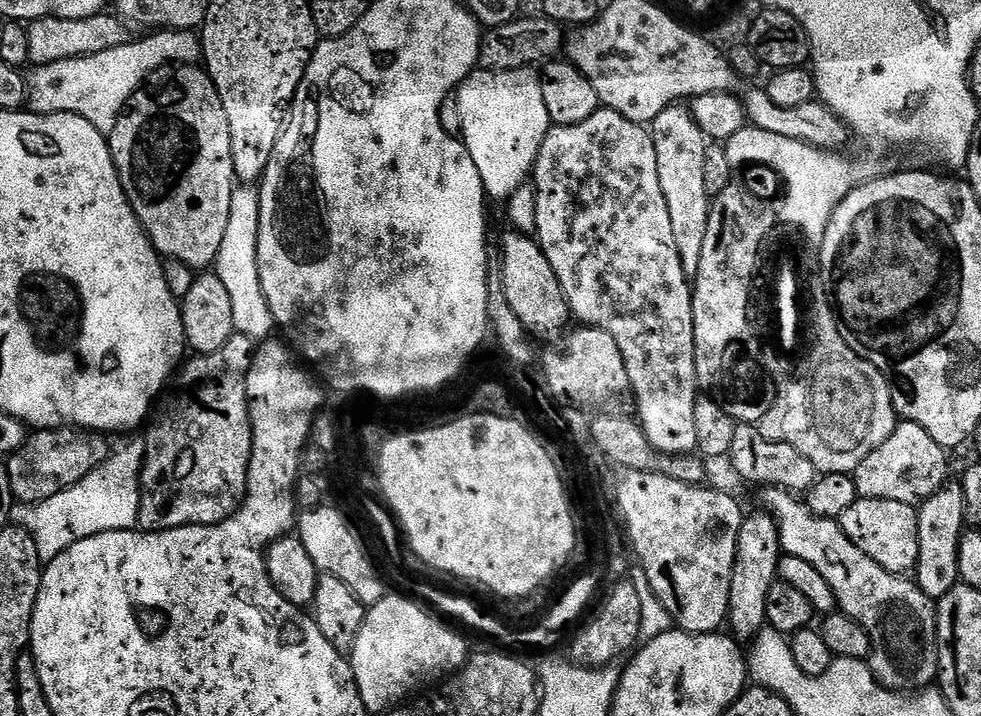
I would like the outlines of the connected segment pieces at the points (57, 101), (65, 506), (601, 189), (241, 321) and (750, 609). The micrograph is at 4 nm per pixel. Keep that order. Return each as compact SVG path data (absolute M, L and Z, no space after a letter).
M156 30L151 34L153 36L145 40L133 39L117 48L102 50L102 54L39 65L36 73L30 76L31 111L41 114L69 112L86 118L86 122L93 124L99 132L111 132L132 98L145 87L144 79L151 72L177 62L188 66L201 59L202 40L195 31Z
M137 438L129 442L125 448L120 448L111 453L108 459L93 468L82 482L62 490L62 494L54 494L54 498L46 498L37 504L17 503L13 507L10 517L11 523L27 528L28 533L34 538L38 546L38 558L47 562L58 558L74 542L82 542L94 534L103 532L126 532L137 527L140 519L140 469L144 466L144 441Z
M601 107L599 112L586 118L586 122L561 124L553 127L542 142L542 150L536 159L534 187L536 189L536 231L534 236L540 249L546 254L556 275L556 280L562 286L564 297L568 300L569 313L575 319L577 316L581 325L589 328L601 328L606 334L610 334L610 338L614 338L614 342L618 342L618 350L622 350L622 362L626 362L626 374L630 378L631 395L636 396L637 413L635 412L635 415L652 447L657 452L666 452L670 456L695 453L698 430L694 426L694 406L698 395L698 385L695 373L696 343L694 342L692 288L689 277L685 276L684 267L678 258L678 246L674 246L674 230L670 226L670 210L666 210L666 194L662 194L662 182L658 182L658 154L654 150L651 131L645 125L630 122L614 109L605 107Z
M236 186L232 189L232 197L230 198L230 222L226 226L226 234L222 237L222 246L216 255L216 262L214 265L214 275L220 279L222 286L226 286L226 291L230 293L230 310L234 310L234 326L236 332L241 336L249 336L253 342L263 342L273 335L272 328L277 327L276 319L272 317L272 311L268 305L266 294L262 290L262 282L258 274L258 238L260 237L260 193L252 186Z
M745 515L744 525L740 527L736 543L736 561L730 582L730 602L728 603L727 623L732 624L731 631L737 637L755 637L768 619L766 612L766 594L770 594L770 586L778 578L780 567L780 529L771 515Z

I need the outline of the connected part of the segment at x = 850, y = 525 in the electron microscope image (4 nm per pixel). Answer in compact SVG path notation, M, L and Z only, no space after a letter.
M857 498L854 506L838 517L842 531L878 566L887 572L908 574L918 562L918 512L906 502L890 502L882 498Z

